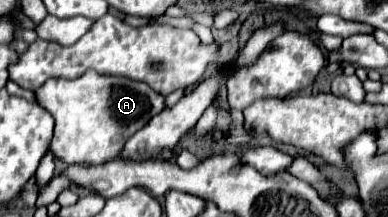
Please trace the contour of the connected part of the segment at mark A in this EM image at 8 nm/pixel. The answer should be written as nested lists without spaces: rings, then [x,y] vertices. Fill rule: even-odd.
[[[94,70],[74,80],[52,78],[36,90],[36,96],[56,122],[50,150],[66,164],[104,164],[116,160],[124,142],[166,108],[166,96],[156,94],[148,84],[96,74]]]

